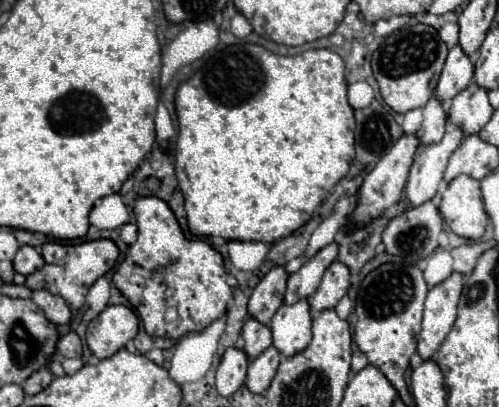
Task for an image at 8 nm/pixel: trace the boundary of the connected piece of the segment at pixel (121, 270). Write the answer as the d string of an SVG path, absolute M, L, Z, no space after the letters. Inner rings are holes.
M139 197L135 201L135 219L137 219L137 241L129 247L125 259L119 263L119 267L113 273L115 287L129 299L129 303L137 309L139 317L143 319L145 331L151 337L171 337L179 339L187 331L203 331L207 329L221 313L225 313L227 303L233 295L233 289L227 285L223 259L221 253L215 251L210 243L204 239L185 239L173 211L167 207L167 203L159 197ZM167 307L175 307L179 311L179 319L173 323L165 323L163 313Z

